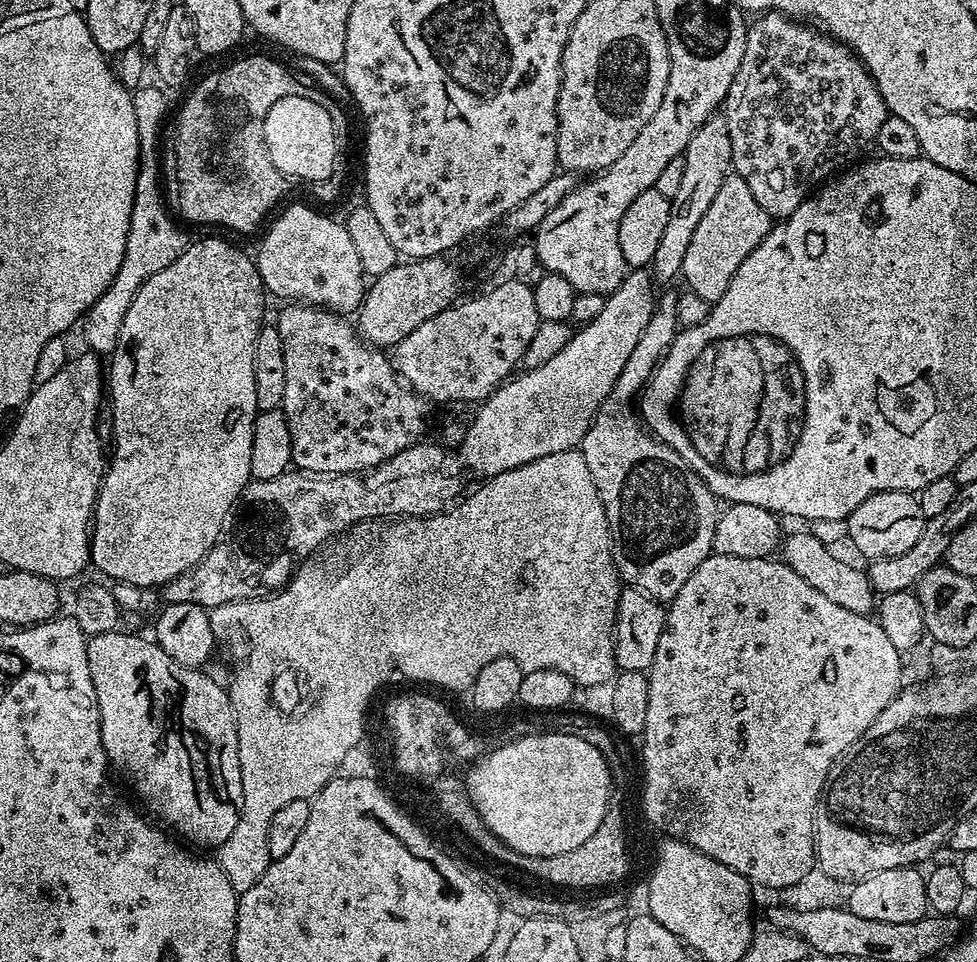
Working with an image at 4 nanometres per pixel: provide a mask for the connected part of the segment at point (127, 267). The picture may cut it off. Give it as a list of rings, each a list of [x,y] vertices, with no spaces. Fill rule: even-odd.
[[[148,162],[141,163],[140,173],[136,179],[134,208],[130,214],[129,230],[126,234],[125,254],[122,264],[118,266],[118,274],[114,282],[98,298],[82,317],[84,324],[84,340],[89,349],[97,354],[110,354],[116,349],[118,334],[122,330],[122,318],[126,318],[126,310],[130,310],[130,302],[134,302],[134,294],[158,270],[166,270],[170,262],[177,260],[183,254],[186,239],[172,225],[168,212],[164,209],[164,200],[160,197],[160,180],[156,177],[156,168]]]

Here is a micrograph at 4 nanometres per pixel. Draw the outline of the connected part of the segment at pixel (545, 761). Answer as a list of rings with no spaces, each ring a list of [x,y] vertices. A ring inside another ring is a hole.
[[[539,730],[532,736],[520,737],[512,743],[501,743],[500,746],[501,748],[494,750],[492,748],[484,752],[484,754],[468,768],[473,767],[468,772],[468,789],[466,789],[466,795],[472,801],[478,814],[481,815],[482,821],[484,821],[486,826],[490,828],[498,839],[501,839],[506,846],[512,847],[524,855],[546,856],[562,854],[563,851],[572,850],[576,846],[581,846],[590,834],[594,834],[594,830],[598,828],[599,823],[602,822],[602,818],[608,810],[610,797],[612,796],[610,794],[614,792],[607,763],[604,761],[602,754],[600,754],[594,746],[582,738],[574,737],[570,734],[547,732],[545,730]]]

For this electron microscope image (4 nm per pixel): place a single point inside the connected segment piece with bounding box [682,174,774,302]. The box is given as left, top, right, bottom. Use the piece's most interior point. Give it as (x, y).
(734, 225)

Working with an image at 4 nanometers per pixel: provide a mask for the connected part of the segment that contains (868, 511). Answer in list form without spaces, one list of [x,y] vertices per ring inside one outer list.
[[[875,492],[851,512],[847,518],[847,539],[864,555],[865,561],[890,558],[906,554],[924,533],[926,517],[920,509],[920,501],[910,492]]]

